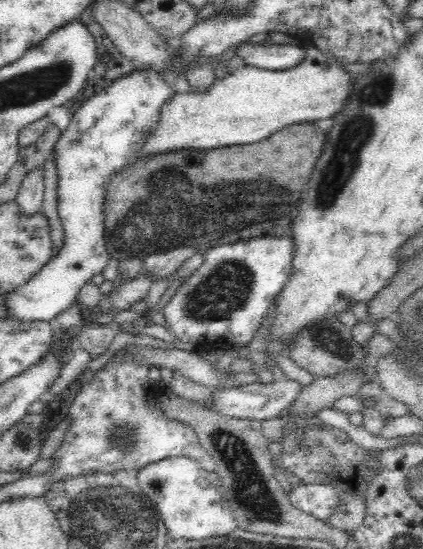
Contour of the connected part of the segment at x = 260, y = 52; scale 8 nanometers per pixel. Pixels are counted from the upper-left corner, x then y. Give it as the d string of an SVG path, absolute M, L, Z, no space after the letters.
M248 39L234 47L233 56L242 59L245 66L263 70L285 71L304 60L303 49L297 45L272 44L266 40L253 44Z

